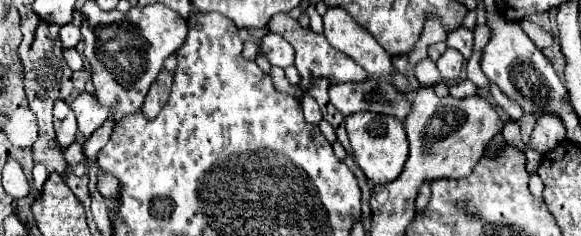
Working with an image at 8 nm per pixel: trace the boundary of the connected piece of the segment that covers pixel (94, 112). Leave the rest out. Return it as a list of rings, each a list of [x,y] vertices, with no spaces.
[[[87,92],[79,94],[71,102],[71,108],[75,112],[81,138],[89,138],[107,120],[107,114],[109,114],[109,108],[99,104],[99,100],[95,100],[95,96]]]

